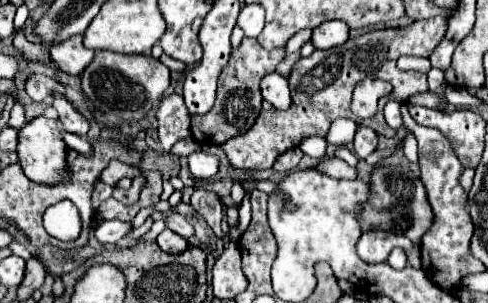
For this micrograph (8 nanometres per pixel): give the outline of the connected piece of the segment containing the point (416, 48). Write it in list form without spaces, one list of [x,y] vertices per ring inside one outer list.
[[[446,17],[420,19],[406,27],[372,31],[362,37],[348,39],[342,47],[314,51],[310,57],[300,59],[288,77],[290,89],[292,89],[290,109],[288,111],[276,111],[276,109],[262,111],[258,115],[256,123],[244,135],[238,135],[238,137],[230,139],[228,143],[224,143],[222,149],[226,151],[230,163],[238,169],[270,169],[280,153],[292,149],[304,137],[308,137],[308,135],[326,137],[332,121],[338,117],[348,117],[348,119],[356,121],[358,125],[372,127],[378,135],[394,137],[396,129],[388,127],[382,113],[380,113],[380,119],[378,117],[360,119],[360,117],[352,115],[352,111],[350,111],[352,91],[354,91],[356,83],[364,77],[376,77],[376,79],[384,79],[384,81],[392,83],[394,91],[390,97],[396,101],[408,101],[408,97],[428,91],[426,75],[422,75],[422,81],[420,81],[420,73],[400,71],[396,67],[396,61],[400,55],[406,55],[406,53],[418,55],[418,57],[430,57],[430,53],[436,49],[436,45],[444,39],[446,29],[448,29]]]

